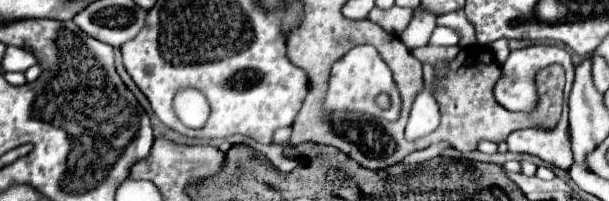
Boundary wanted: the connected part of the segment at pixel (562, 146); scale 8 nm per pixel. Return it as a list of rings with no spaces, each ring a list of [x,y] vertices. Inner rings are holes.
[[[565,99],[561,121],[553,131],[543,131],[543,129],[513,131],[507,137],[507,145],[509,151],[537,155],[543,161],[567,171],[575,163],[567,131],[569,131],[569,123],[567,123],[567,99]]]

